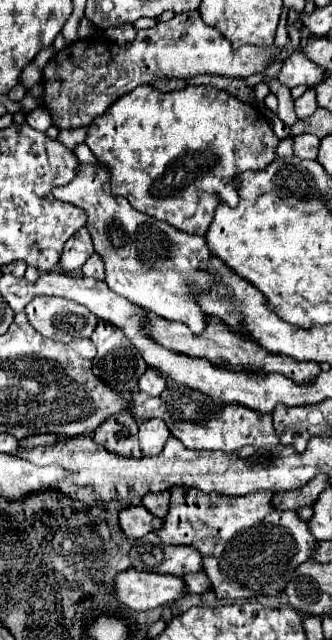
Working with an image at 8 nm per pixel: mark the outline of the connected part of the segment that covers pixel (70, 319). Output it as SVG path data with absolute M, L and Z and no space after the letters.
M39 296L25 308L29 324L47 338L57 340L61 334L71 334L73 338L89 338L95 330L97 316L85 306L59 298L59 296Z

